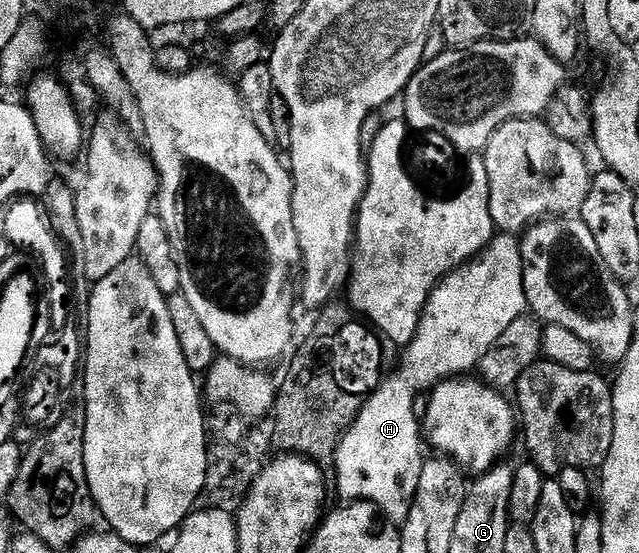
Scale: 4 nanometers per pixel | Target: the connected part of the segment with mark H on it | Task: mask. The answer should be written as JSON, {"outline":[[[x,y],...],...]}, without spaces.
{"outline":[[[501,232],[494,237],[493,241],[473,259],[472,262],[467,262],[465,265],[460,266],[458,270],[452,270],[446,278],[441,279],[438,282],[435,289],[429,293],[429,299],[425,305],[424,312],[421,313],[421,319],[419,320],[419,328],[417,329],[416,336],[409,341],[409,345],[404,347],[403,353],[405,354],[401,358],[401,367],[390,376],[389,382],[385,382],[376,387],[366,397],[365,406],[359,412],[359,416],[353,421],[353,427],[351,427],[345,435],[341,437],[341,443],[337,446],[337,455],[333,461],[333,470],[335,475],[337,474],[337,494],[342,499],[340,500],[345,504],[352,504],[355,502],[370,502],[372,506],[376,506],[378,511],[390,523],[403,524],[407,520],[407,516],[411,512],[413,507],[413,501],[415,500],[415,492],[419,488],[419,476],[423,472],[423,464],[427,461],[426,455],[421,455],[421,442],[423,446],[423,426],[419,421],[419,410],[417,414],[417,393],[420,390],[428,391],[430,388],[437,385],[439,382],[448,382],[451,378],[464,375],[466,372],[480,363],[481,358],[487,357],[490,350],[496,345],[500,337],[504,332],[515,322],[527,314],[527,303],[525,300],[525,289],[523,288],[523,276],[525,275],[525,265],[523,264],[523,256],[521,255],[521,244],[518,235],[513,232]]]}

